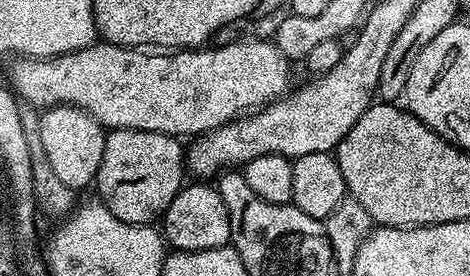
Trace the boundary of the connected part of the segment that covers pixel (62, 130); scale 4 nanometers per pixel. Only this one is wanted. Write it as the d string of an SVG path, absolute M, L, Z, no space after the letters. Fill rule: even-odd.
M53 106L44 109L40 118L40 140L53 176L61 180L73 192L82 186L91 186L101 168L101 156L105 152L107 134L93 116L76 106Z

